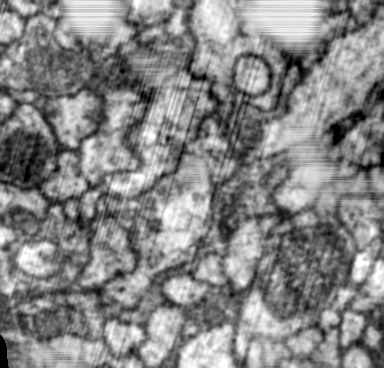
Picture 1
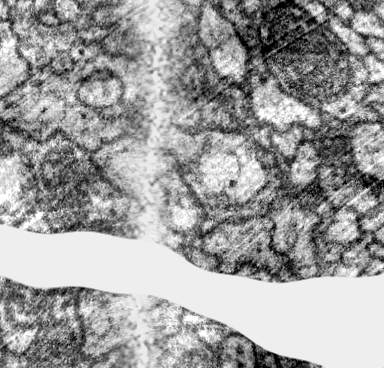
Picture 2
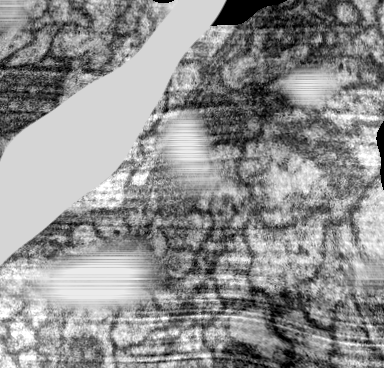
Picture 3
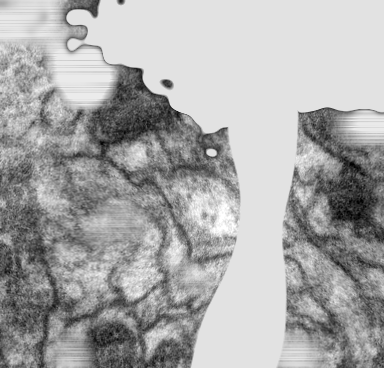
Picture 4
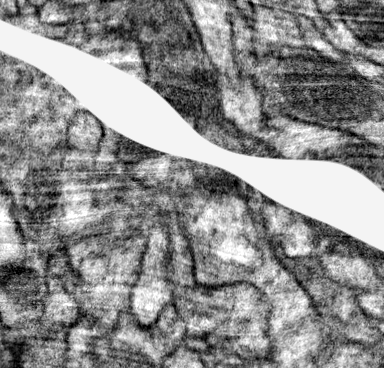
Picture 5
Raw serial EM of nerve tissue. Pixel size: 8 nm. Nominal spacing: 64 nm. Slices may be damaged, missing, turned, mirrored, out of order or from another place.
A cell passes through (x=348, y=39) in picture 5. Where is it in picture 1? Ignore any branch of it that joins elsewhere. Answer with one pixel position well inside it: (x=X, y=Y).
(x=383, y=282)

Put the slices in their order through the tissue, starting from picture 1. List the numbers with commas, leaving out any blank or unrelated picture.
1, 2, 4, 5, 3

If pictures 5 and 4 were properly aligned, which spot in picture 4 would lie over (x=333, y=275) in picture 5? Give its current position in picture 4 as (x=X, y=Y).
(x=367, y=259)

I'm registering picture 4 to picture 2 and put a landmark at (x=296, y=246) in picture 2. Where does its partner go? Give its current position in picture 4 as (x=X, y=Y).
(x=333, y=295)

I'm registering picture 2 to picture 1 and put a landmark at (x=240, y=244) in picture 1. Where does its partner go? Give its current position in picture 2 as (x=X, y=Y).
(x=262, y=105)

